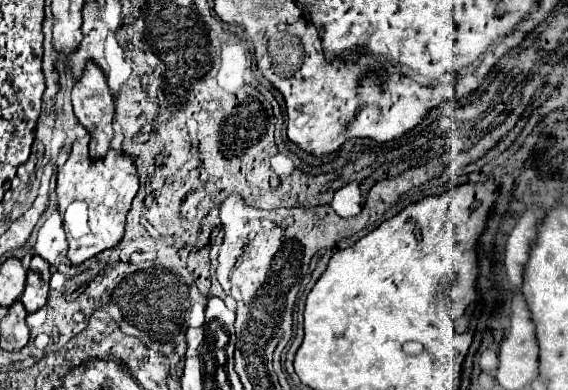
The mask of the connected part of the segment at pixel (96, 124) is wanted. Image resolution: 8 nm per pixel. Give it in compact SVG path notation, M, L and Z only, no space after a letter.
M86 63L86 73L72 89L72 103L74 103L74 115L78 123L90 133L90 159L98 161L106 157L112 141L112 117L114 117L114 99L106 85L106 75L92 63Z

